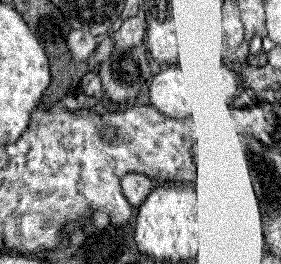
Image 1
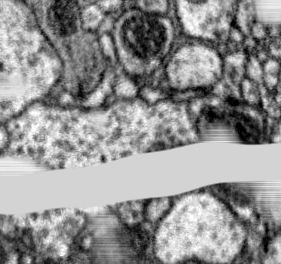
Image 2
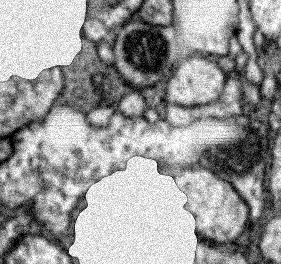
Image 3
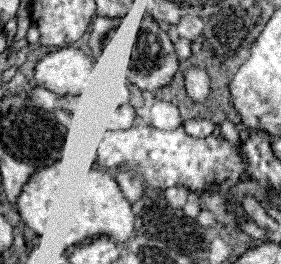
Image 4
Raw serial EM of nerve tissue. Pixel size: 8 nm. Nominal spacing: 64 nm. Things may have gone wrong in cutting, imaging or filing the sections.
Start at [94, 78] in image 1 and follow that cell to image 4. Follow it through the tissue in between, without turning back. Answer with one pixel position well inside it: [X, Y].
[165, 117]

